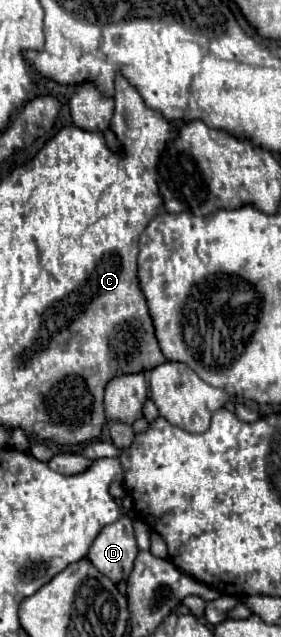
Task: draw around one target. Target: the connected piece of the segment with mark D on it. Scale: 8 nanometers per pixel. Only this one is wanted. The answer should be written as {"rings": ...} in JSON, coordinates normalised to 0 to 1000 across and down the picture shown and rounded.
{"rings":[[[456,810],[370,826],[313,867],[313,879],[406,917],[456,911],[484,873],[491,857]]]}

